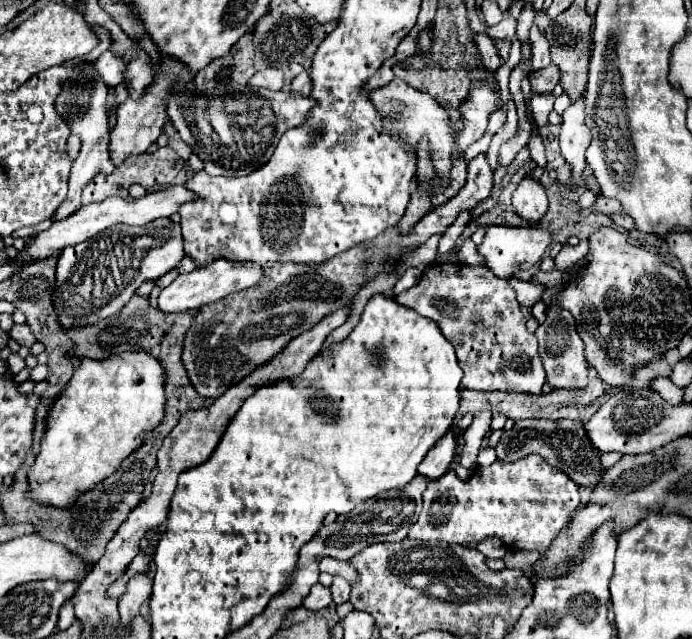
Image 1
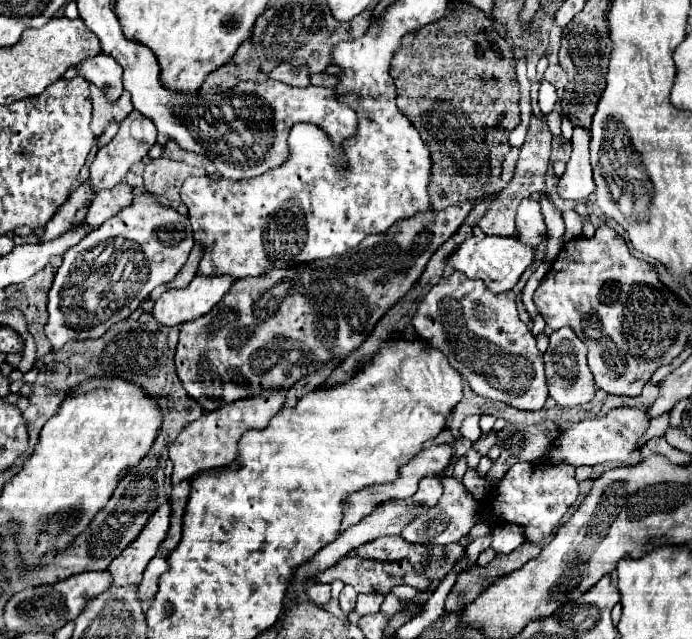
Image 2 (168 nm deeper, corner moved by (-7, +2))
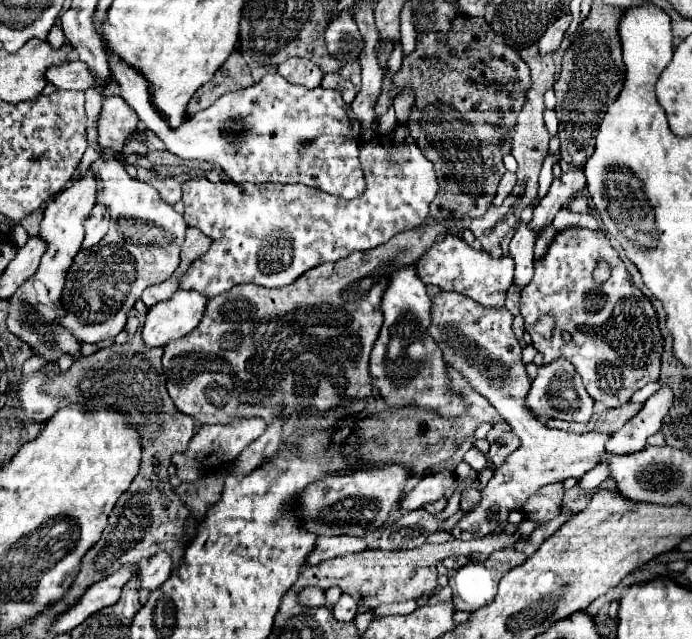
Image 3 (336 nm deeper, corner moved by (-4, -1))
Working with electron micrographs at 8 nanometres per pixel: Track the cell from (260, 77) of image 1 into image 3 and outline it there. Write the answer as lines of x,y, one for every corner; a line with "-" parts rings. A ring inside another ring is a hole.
288,59
284,61
280,67
278,67
278,73
290,81
290,83
298,83
298,85
304,85
308,89
314,89
320,85
324,73
318,65
314,65
310,59

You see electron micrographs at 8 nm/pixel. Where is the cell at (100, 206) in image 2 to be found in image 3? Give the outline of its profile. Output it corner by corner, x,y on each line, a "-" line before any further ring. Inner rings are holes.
96,205
96,207
90,211
90,217
86,219
86,225
84,225
86,237
84,237
84,241
82,241
82,249
94,247
94,245
106,235
108,223
110,223
110,219
108,219
106,207

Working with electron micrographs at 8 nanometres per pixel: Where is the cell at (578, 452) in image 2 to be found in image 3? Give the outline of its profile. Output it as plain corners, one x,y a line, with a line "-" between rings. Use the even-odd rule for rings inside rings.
440,291
436,295
436,299
432,301
432,323
430,323
430,335
438,341
438,345
444,351
444,361
458,369
468,381
470,385
482,395
486,397
492,407
504,417
504,421
512,427
514,435
520,437
520,449
510,455
498,469
494,469
492,479
488,481
488,485
482,489
482,499
480,503
468,513
464,515
454,529
450,531
454,539
476,539
476,537
486,537
498,529
502,529
502,525
508,521
508,513
510,511
518,511
518,505
522,505
522,501
526,501
530,495
534,495
542,485
554,483
554,481
562,481
568,477
582,477
586,471
590,471
592,467
598,465
600,455
604,453
604,445
610,439
610,435
604,433
568,433
568,431
560,431
560,429
550,429
546,425
542,425
526,407
526,393
530,391
530,381
526,375
526,367
520,361
522,355
522,345
520,341
514,337
512,333
512,315
506,309
484,309
478,303
466,299
460,293
446,293

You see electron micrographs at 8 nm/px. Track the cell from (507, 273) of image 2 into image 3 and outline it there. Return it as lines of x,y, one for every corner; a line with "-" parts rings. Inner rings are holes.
448,235
442,241
436,241
420,259
416,265
418,277
426,285
436,285
442,291
458,291
464,297
470,297
482,307
504,307
506,291
512,285
514,277
514,261
510,257
498,257
492,259
484,251
476,251
470,245
466,245
464,239

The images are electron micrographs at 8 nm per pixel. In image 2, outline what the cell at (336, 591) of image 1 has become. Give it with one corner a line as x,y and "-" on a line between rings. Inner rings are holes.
345,586
345,588
341,590
341,596
339,596
341,610
349,614
349,612
355,608
355,600
357,600
357,592
353,590
353,586

